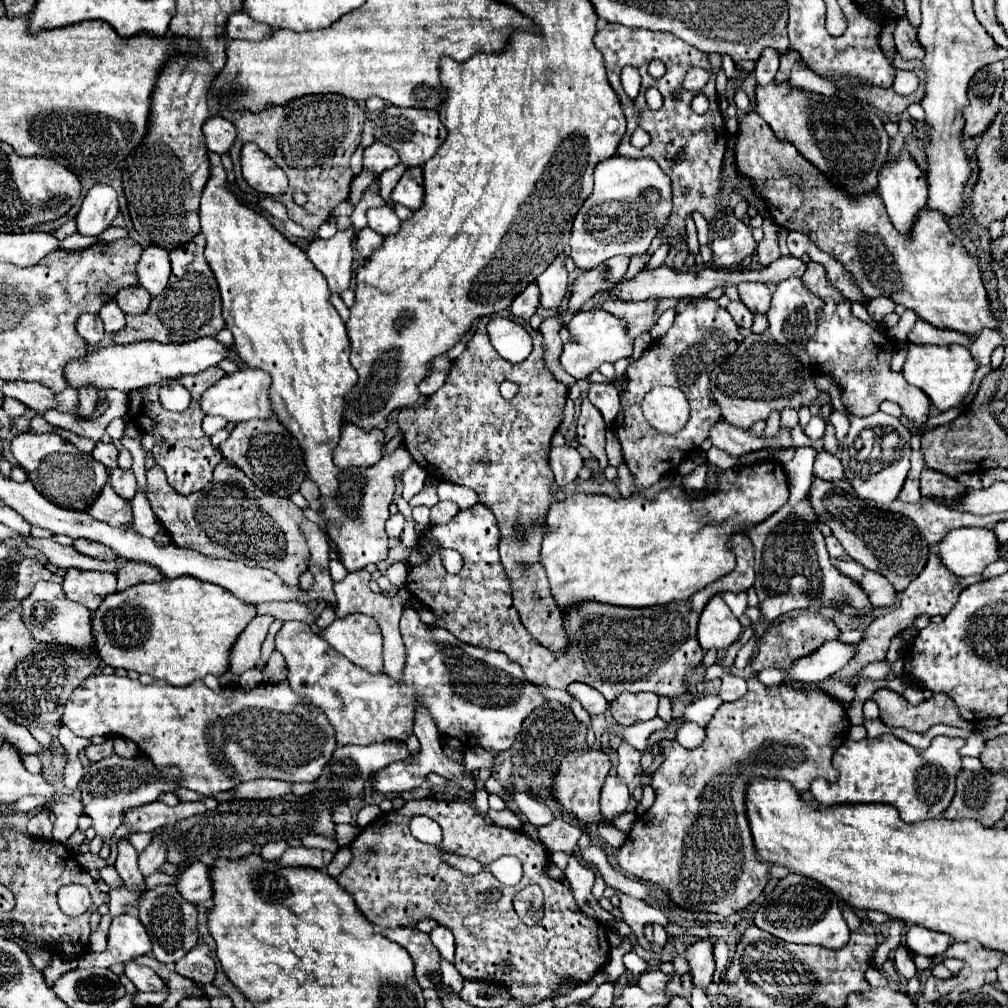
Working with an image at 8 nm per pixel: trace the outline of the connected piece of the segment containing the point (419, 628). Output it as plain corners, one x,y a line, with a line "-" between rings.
407,607
403,609
403,615
400,619
400,632
403,635
403,645
405,645
405,651
407,651
407,657
405,657
405,667
403,667
403,679
397,683
393,677
389,677
387,673
371,673
355,663
351,663
345,655
339,655
327,641
323,641
315,631
311,631
311,627
307,623
301,623
301,621
285,621
281,631
275,635
275,649
283,653
285,661
287,661
287,669
289,669
289,675
287,675
287,681
291,685
291,689
301,695
303,699
307,699
307,703
311,707
317,707
321,709
327,719
331,721
331,725
335,727
335,739
339,745
371,745
371,743
383,743
383,741
407,741
411,735
413,735
413,723
415,723
415,713
417,713
417,705
423,703
423,707
429,711
429,715
433,717
435,725
437,725
437,731
443,735
443,737
455,737
459,741
463,741
465,745
471,743
471,747
481,747
481,749
487,749
487,751
505,751
511,747
511,743
515,741
519,729
521,729
521,723
523,719
539,705
545,703
545,697
525,679
521,667
517,663
513,663
511,659
507,659
507,655
503,655
501,651
491,651
491,649
483,649
483,647
475,647
475,645
467,645
463,641
459,641
451,631
443,629
443,627
433,627
433,625
427,625
419,619
419,611
413,609
413,607

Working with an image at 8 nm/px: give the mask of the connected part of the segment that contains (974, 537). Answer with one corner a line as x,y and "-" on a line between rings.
961,527
949,531
941,541
939,541
939,559
941,563
957,577
967,577
981,573
989,563
999,559
999,545
991,529
981,529
981,527

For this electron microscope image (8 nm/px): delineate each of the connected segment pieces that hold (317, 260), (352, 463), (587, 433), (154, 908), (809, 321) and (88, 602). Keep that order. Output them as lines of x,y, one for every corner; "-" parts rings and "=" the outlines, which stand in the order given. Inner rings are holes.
337,231
331,239
315,237
307,247
307,257
325,275
331,293
343,293
349,289
351,265
353,265
353,237
355,231
=
345,423
341,429
339,445
333,453
337,467
369,467
383,457
385,435
379,429
361,429
353,423
=
585,397
581,401
581,415
577,419
577,441
591,451
591,455
599,461
603,469
607,467
605,429
607,429
607,423
601,411
=
157,885
149,891
145,891
141,895
139,901
139,909
147,911
147,913
163,913
165,915
165,925
145,925
147,933
151,937
153,943
153,957
165,965
175,965
197,941
199,941
199,933
197,933
197,907
189,901
185,901
179,893
177,887
173,885
=
785,279
777,285
775,293
773,293
773,301
771,307
767,311
767,319
769,319
769,331
771,337
779,343
779,345
805,345
817,331
819,325
819,313
823,311
825,301
821,297
817,297
815,293
809,293
801,279
=
67,569
65,581
63,581
63,591
69,599
95,611
107,595
117,591
115,585
117,585
115,573

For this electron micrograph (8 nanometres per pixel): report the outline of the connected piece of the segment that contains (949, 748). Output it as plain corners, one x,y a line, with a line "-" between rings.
881,735
877,739
851,741
847,739
833,755
833,767
839,771
839,781
829,783
827,779
815,779
811,783
811,793
821,805
839,805
839,803
889,803
895,805
905,823
917,823
925,819
939,817
951,803
955,795
955,779
961,771
959,747
965,745
965,739
935,737
927,749
915,749
893,735

